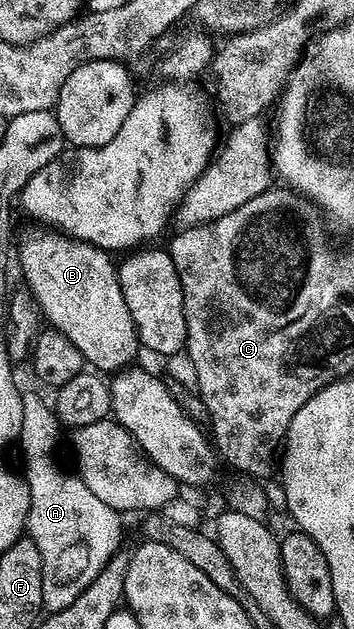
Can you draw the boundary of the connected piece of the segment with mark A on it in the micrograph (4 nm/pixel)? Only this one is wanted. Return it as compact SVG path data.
M22 394L23 425L19 436L21 451L25 454L25 471L23 478L29 484L29 522L28 538L35 541L39 549L39 557L43 561L43 601L46 612L55 612L67 608L93 581L107 565L114 554L119 551L121 543L121 519L118 512L112 511L87 485L83 485L80 475L72 470L64 471L53 460L53 450L57 447L57 413L37 395Z

